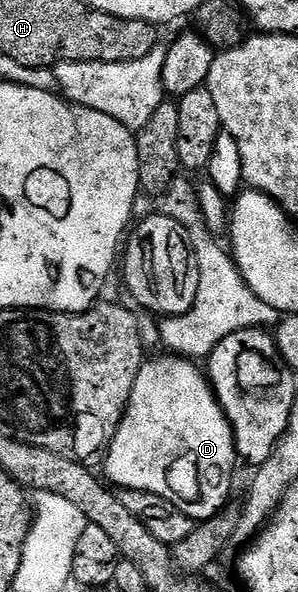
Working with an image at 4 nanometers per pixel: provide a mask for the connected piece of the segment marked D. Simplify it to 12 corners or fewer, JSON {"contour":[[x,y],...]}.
{"contour":[[186,357],[148,358],[108,484],[193,521],[229,503],[227,415]]}

